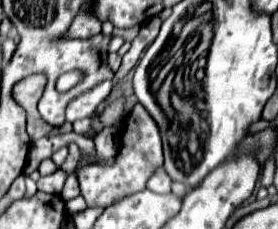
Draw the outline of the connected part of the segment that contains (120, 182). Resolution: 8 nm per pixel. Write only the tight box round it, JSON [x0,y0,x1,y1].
[78,104,162,208]

